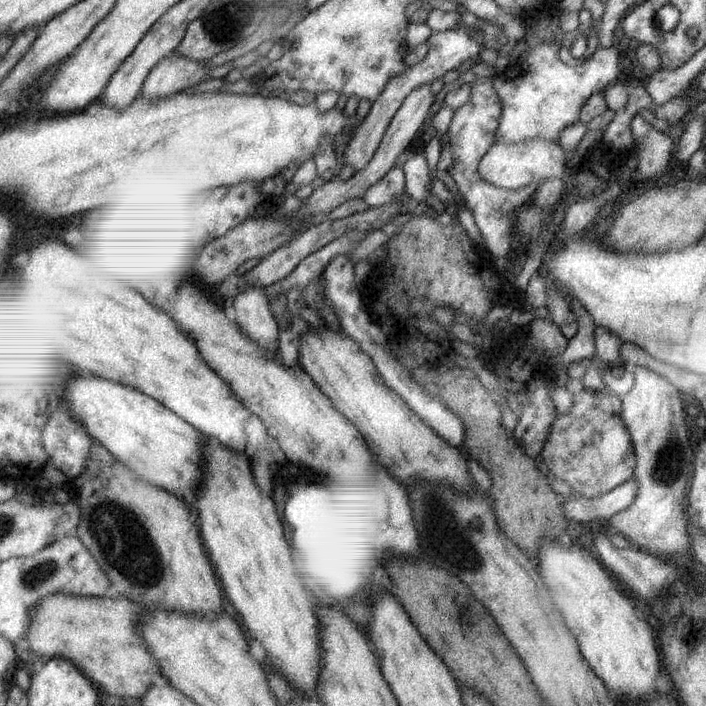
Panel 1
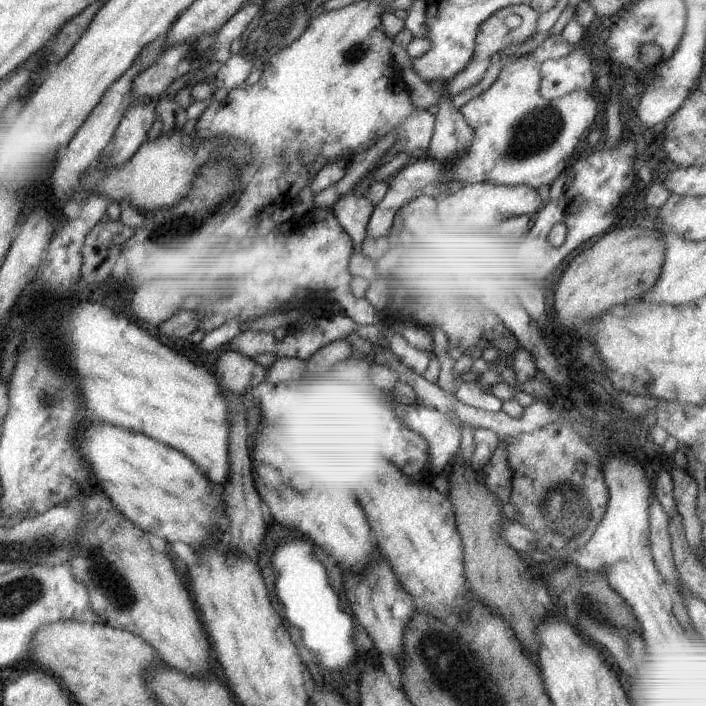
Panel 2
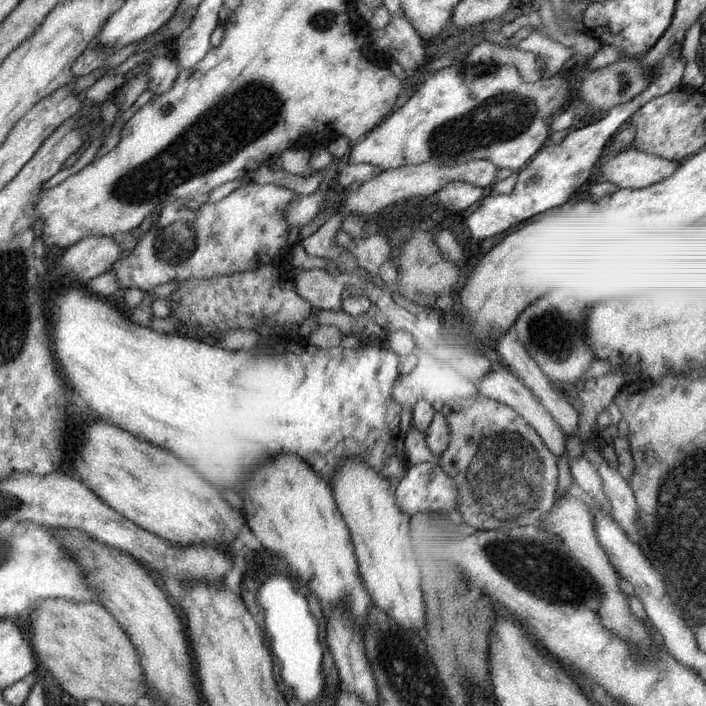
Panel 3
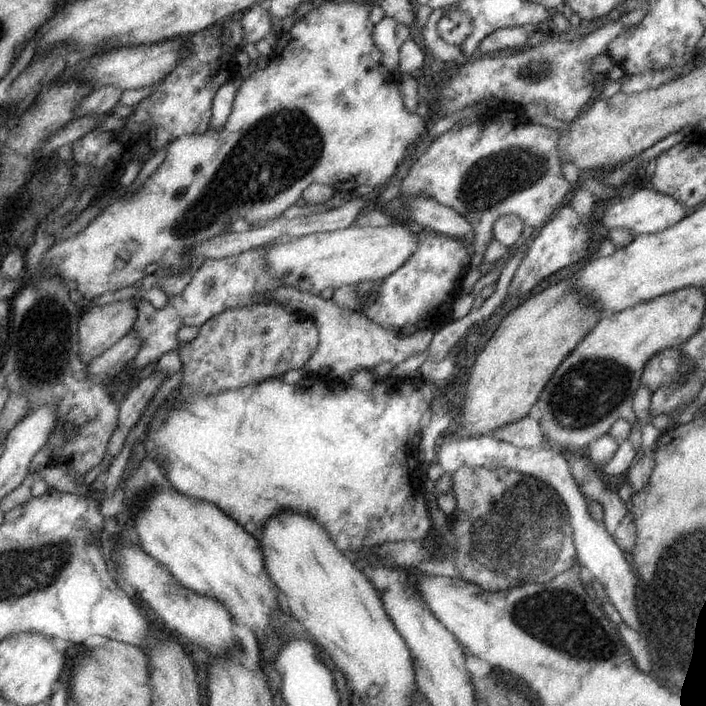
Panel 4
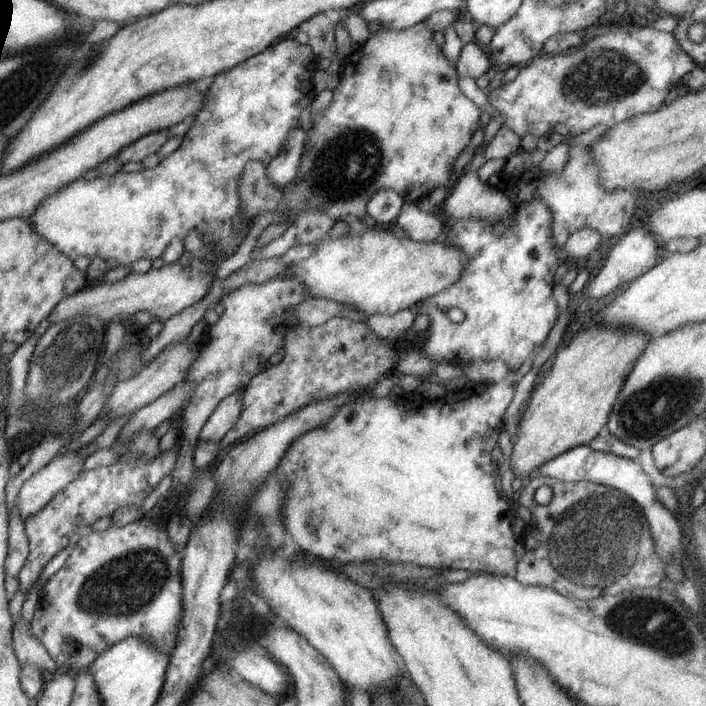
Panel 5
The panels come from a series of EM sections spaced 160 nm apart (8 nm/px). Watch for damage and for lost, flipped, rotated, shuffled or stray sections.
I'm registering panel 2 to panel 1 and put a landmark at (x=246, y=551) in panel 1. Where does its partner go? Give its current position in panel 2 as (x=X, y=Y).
(x=215, y=576)

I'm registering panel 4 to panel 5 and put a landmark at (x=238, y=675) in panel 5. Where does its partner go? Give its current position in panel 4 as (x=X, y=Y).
(x=147, y=655)

